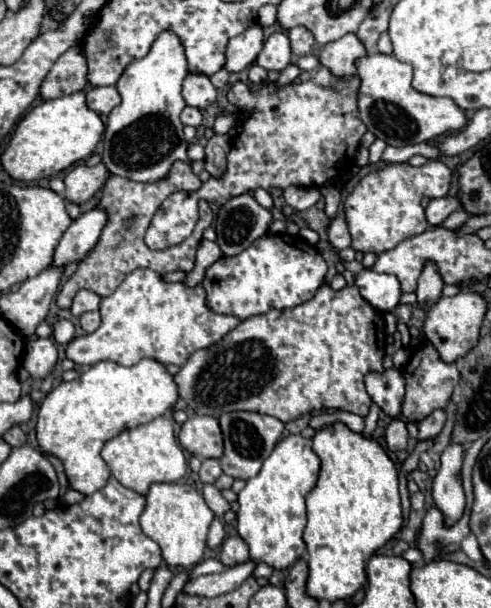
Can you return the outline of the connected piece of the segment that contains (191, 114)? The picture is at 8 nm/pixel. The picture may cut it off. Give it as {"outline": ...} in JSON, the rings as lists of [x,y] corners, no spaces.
{"outline":[[[186,106],[182,110],[182,124],[188,124],[188,126],[198,126],[202,122],[202,114],[198,108],[192,108],[192,106]]]}

